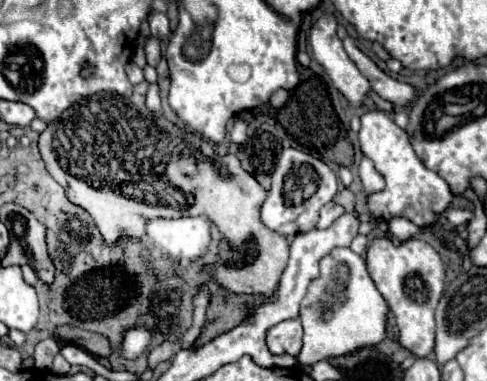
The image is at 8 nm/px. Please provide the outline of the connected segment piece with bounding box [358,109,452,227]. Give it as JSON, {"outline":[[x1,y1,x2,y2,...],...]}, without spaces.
{"outline":[[380,109,366,111,360,117,360,125,362,127,358,131,358,139,362,153,374,161,378,173,386,179,384,193,376,193,376,197,368,201,370,213,382,215,384,219,406,217,420,227,432,223,452,201,448,183,438,173,424,167,424,163,416,157,406,131,400,129,388,113]]}

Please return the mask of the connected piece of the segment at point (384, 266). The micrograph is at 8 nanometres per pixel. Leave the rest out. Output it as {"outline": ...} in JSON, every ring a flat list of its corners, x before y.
{"outline":[[374,239,368,247,366,265,372,281,396,317,402,347,412,351,416,357,426,357,434,349,434,309,444,293,446,279,446,269,440,255,420,239,404,241,398,247,388,239]]}

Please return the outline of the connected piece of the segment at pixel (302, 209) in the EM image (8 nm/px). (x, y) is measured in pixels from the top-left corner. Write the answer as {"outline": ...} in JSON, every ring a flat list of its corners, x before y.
{"outline":[[284,148,278,157,272,173,272,187,262,205,262,223,280,235,294,237,300,231,316,227,320,209,330,203,338,191,338,177,324,161,310,153]]}

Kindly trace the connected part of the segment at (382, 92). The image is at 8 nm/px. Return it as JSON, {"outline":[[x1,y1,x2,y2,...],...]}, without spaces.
{"outline":[[350,37,344,39,344,49,348,53,348,57,356,63,356,67,364,73,364,77,370,81,370,87,386,101,398,105,398,107,406,107,414,97,416,97,416,89,410,87,408,83,396,81,390,75,386,75,382,69,378,69,378,65,364,55]]}

